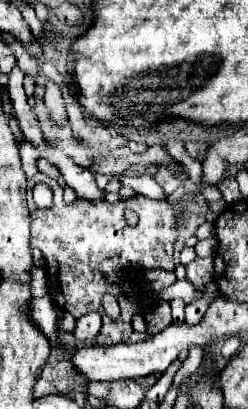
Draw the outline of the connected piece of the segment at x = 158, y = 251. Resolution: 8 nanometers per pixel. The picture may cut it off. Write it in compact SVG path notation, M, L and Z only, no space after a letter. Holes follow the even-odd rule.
M41 173L29 179L29 187L31 189L27 191L27 201L31 209L31 245L39 247L45 257L49 297L53 297L53 303L59 309L71 313L75 319L89 311L103 313L103 327L95 337L95 345L123 343L133 333L133 317L137 313L145 317L149 311L145 299L151 295L151 291L137 283L137 275L147 269L175 269L173 249L183 225L185 209L177 207L169 199L155 201L145 195L119 199L115 203L105 199L75 199L67 205L63 201L63 189L57 183L51 185L51 179ZM35 183L47 183L53 189L51 209L39 209L33 205ZM125 209L133 209L139 215L139 223L135 227L125 225ZM131 291L137 295L133 297ZM107 293L115 295L119 301L121 315L117 319L111 319L101 305Z

